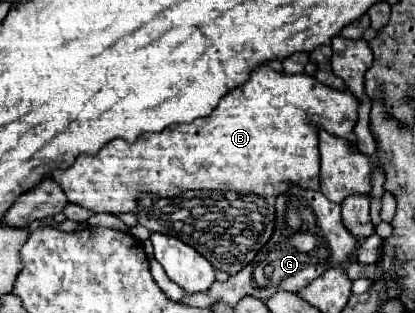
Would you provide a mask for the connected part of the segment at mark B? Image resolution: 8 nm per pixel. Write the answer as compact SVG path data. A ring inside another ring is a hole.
M260 65L250 79L224 95L210 117L186 125L172 125L160 133L146 133L132 145L114 139L96 155L80 155L66 171L52 171L52 179L66 191L70 203L96 213L134 213L138 223L152 233L178 237L194 247L210 265L230 275L242 271L268 243L276 225L274 201L290 185L320 189L318 131L326 129L334 137L348 139L356 147L354 125L358 121L358 97L318 83L308 75L282 75Z

